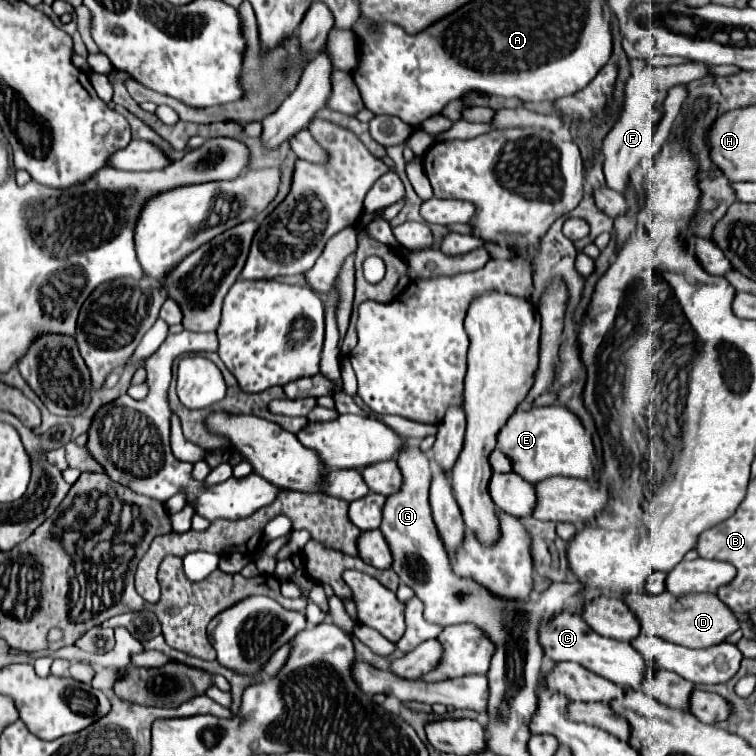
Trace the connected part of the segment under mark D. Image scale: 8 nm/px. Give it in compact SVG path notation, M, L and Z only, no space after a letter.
M669 592L651 596L651 594L627 594L623 596L623 602L639 616L643 634L653 634L659 636L667 642L687 646L687 648L709 648L721 644L731 632L739 628L737 616L727 608L717 596L683 596L679 600L677 596L671 596Z

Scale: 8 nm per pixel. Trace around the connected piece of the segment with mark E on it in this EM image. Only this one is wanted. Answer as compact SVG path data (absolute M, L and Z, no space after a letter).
M541 406L515 412L497 434L497 444L511 460L511 468L523 480L535 484L549 476L589 478L593 472L593 446L589 434L573 412L563 406Z

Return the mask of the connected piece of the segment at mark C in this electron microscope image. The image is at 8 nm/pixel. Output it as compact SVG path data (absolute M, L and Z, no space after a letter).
M567 608L539 632L539 644L543 644L543 654L551 660L569 660L577 662L589 672L595 672L597 676L603 676L615 684L631 686L635 690L643 690L643 678L647 674L647 668L655 668L655 664L647 662L631 644L623 644L619 640L611 640L605 636L599 636L593 632L587 622L581 616L571 616Z

